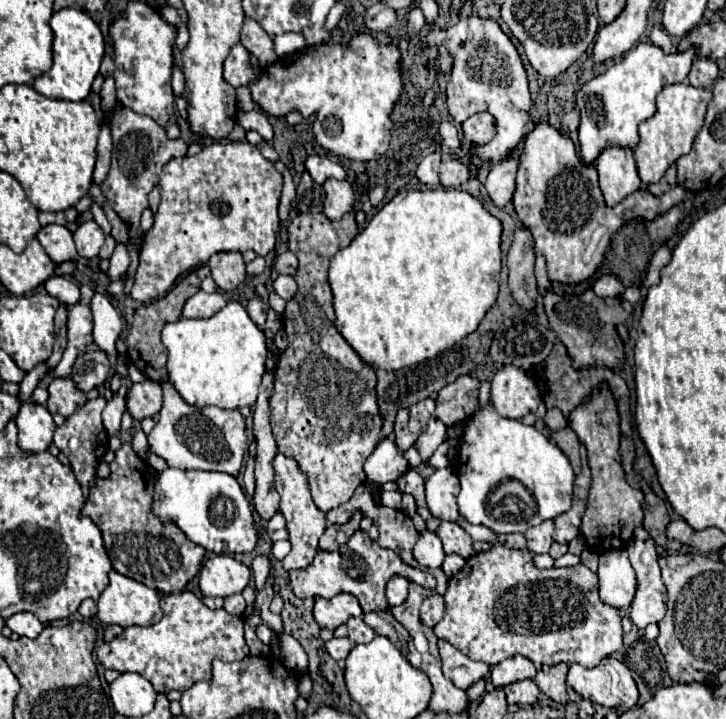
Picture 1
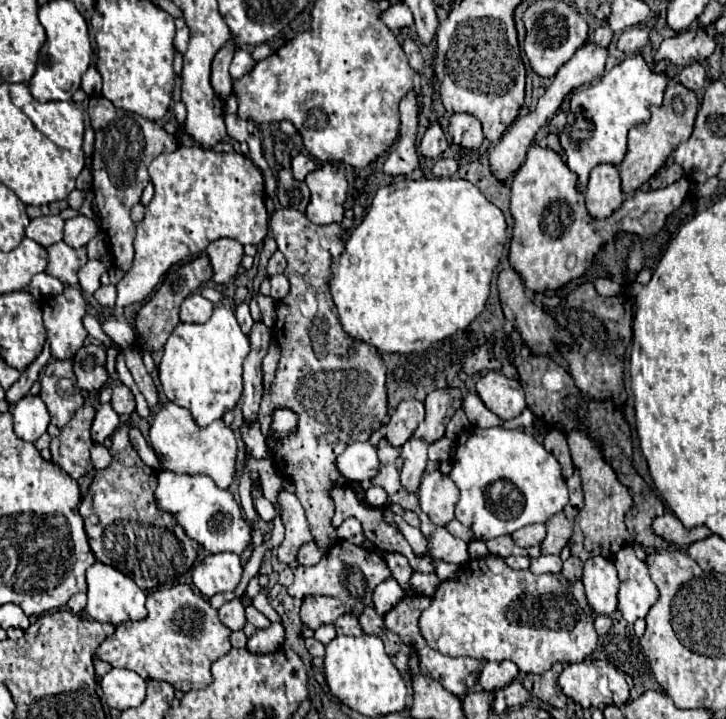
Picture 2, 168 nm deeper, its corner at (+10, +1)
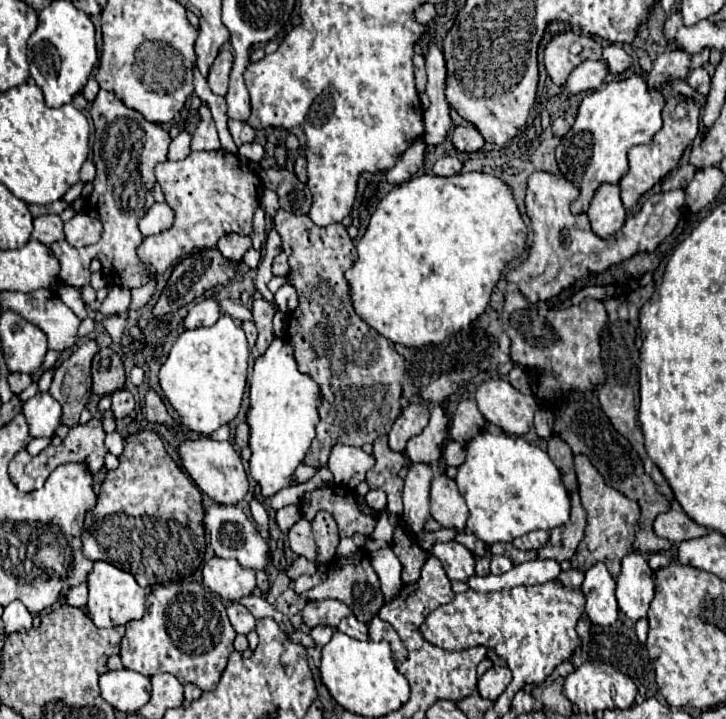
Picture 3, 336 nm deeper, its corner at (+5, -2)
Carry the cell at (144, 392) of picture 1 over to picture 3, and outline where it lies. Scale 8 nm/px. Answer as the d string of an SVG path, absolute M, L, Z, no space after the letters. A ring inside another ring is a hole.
M117 390L111 394L111 400L113 400L113 406L111 406L111 412L117 420L125 418L129 412L133 412L135 408L135 398L131 396L131 392L127 390Z

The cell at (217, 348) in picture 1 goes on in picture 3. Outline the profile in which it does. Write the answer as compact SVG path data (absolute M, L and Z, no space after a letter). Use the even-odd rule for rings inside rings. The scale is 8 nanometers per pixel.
M223 314L209 328L195 328L179 334L159 370L159 382L165 398L181 416L181 424L201 436L209 436L237 416L245 394L247 364L249 344L245 332L231 316Z

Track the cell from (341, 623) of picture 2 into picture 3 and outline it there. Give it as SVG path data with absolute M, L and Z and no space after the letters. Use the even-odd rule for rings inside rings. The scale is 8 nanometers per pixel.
M353 614L343 618L343 622L337 626L339 632L351 636L351 638L357 638L357 640L367 640L367 626L363 622L359 622Z

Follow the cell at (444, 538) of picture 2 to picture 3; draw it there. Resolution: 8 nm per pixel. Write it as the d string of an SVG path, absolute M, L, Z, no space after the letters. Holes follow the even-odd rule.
M437 542L431 550L435 558L439 558L445 574L449 580L467 580L473 576L475 568L475 556L459 542Z

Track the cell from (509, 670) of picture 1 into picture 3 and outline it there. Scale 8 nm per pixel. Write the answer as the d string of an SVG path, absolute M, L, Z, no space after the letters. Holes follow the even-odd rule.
M495 664L493 668L489 668L481 678L479 678L479 694L483 698L489 700L497 700L501 696L501 692L507 688L507 684L511 682L511 670L507 666L499 666Z

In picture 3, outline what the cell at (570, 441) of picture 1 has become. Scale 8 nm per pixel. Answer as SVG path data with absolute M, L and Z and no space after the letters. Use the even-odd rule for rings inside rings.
M553 436L549 440L549 456L557 464L561 476L563 476L565 488L567 490L577 490L577 476L575 476L575 470L573 470L573 452L567 446L567 442L563 442L561 438Z

